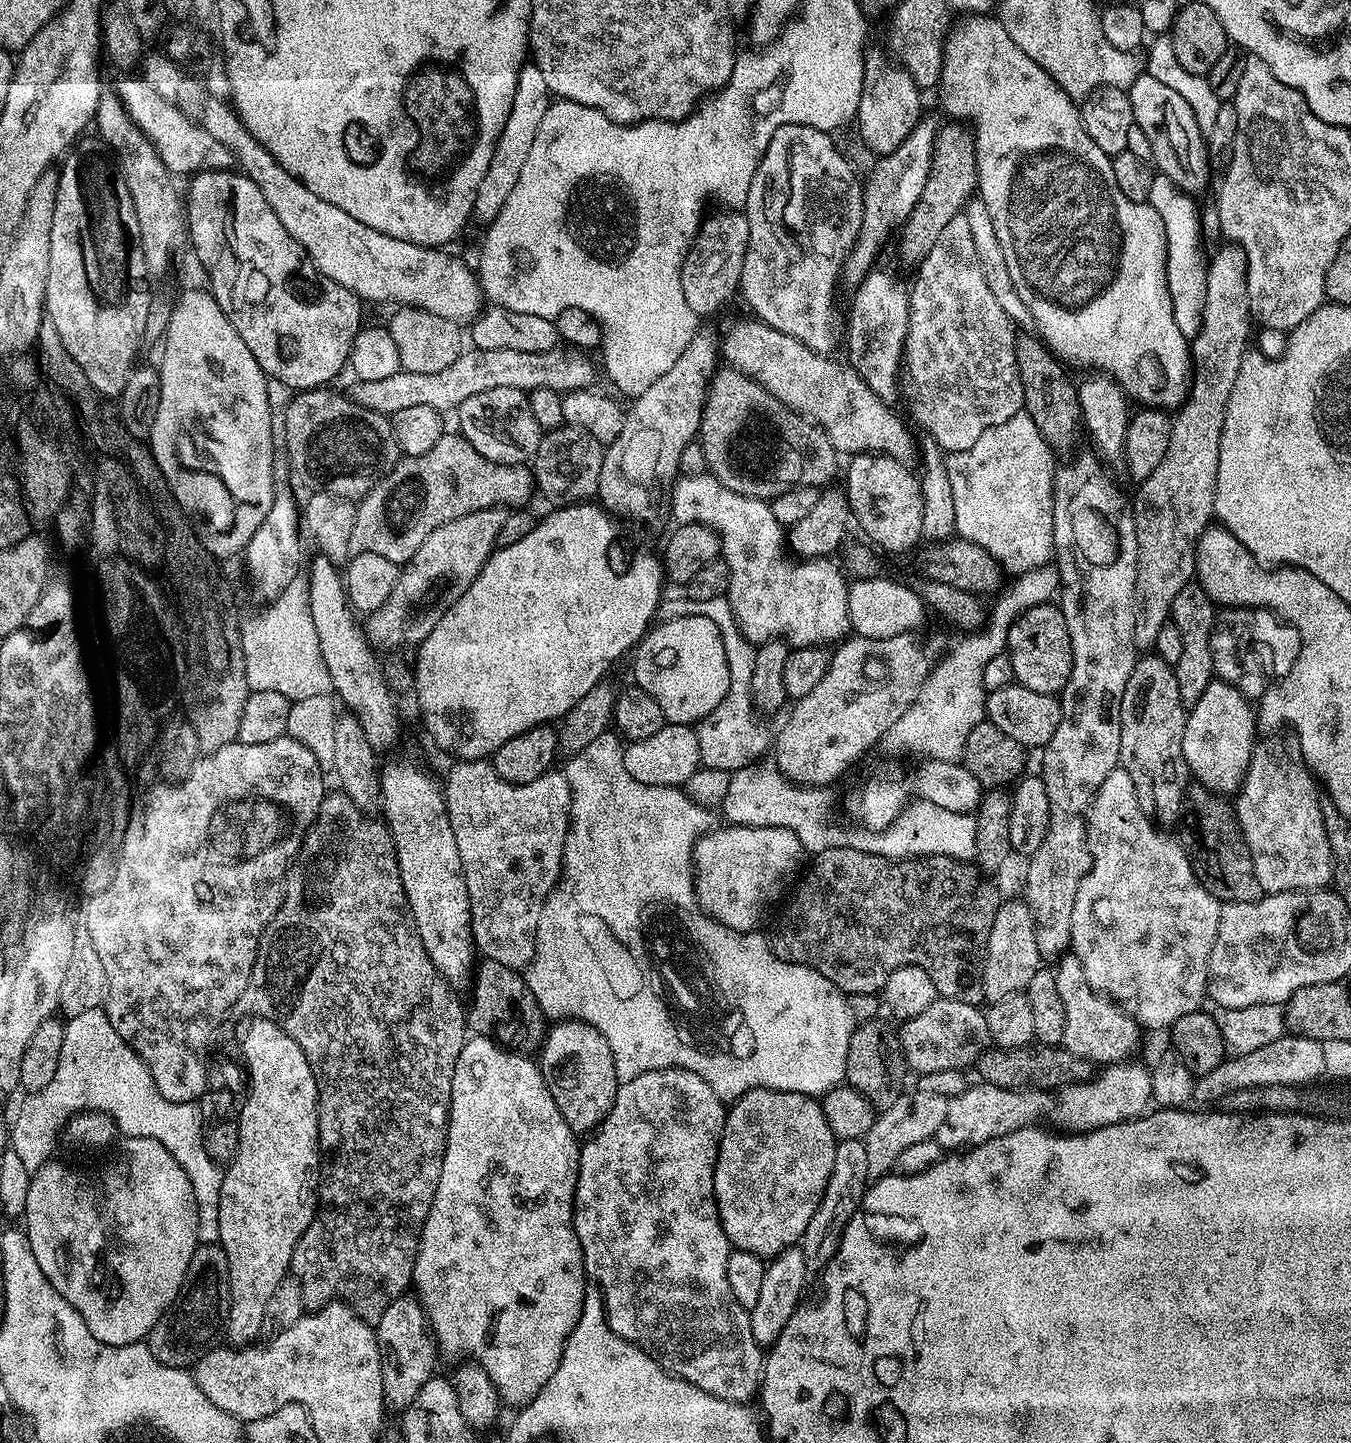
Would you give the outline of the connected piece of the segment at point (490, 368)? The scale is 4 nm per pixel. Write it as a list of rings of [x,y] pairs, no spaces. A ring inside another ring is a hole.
[[[557,346],[554,350],[542,350],[542,354],[525,354],[523,350],[478,350],[469,347],[461,352],[458,358],[454,358],[453,364],[446,366],[434,374],[414,374],[403,370],[395,372],[390,378],[378,378],[374,382],[365,380],[353,383],[351,399],[361,404],[366,410],[374,410],[378,414],[392,417],[398,414],[398,410],[407,410],[410,406],[430,406],[442,414],[459,409],[466,398],[474,398],[474,394],[482,394],[482,390],[498,390],[498,386],[517,388],[525,394],[541,388],[542,390],[554,390],[561,394],[570,392],[583,392],[591,389],[596,380],[596,368],[587,351],[571,346]]]

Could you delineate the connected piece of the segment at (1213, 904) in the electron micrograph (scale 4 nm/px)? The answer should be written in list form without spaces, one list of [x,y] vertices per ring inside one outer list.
[[[1117,766],[1110,774],[1106,774],[1102,784],[1098,786],[1096,796],[1092,799],[1092,805],[1088,808],[1087,821],[1088,849],[1092,855],[1092,869],[1082,878],[1078,886],[1078,898],[1074,902],[1074,919],[1070,921],[1071,955],[1076,956],[1078,962],[1082,962],[1082,970],[1086,970],[1086,982],[1090,982],[1090,986],[1094,986],[1094,990],[1098,990],[1103,996],[1115,1000],[1140,1025],[1141,1029],[1171,1029],[1172,1024],[1178,1022],[1178,1018],[1182,1018],[1182,1014],[1201,1011],[1205,1003],[1208,990],[1208,959],[1210,950],[1214,946],[1214,938],[1218,934],[1221,901],[1204,889],[1202,882],[1194,874],[1185,845],[1179,839],[1176,841],[1168,833],[1171,831],[1157,826],[1145,808],[1140,805],[1138,790],[1134,790],[1134,782],[1123,766]]]

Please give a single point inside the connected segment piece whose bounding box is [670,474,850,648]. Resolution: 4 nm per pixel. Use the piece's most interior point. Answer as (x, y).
(802, 604)

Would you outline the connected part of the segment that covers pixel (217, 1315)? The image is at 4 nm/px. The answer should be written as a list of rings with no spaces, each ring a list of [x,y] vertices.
[[[219,1244],[196,1245],[194,1258],[175,1302],[163,1318],[148,1331],[148,1349],[166,1366],[191,1369],[210,1350],[221,1347],[228,1335],[230,1318],[230,1262]]]

